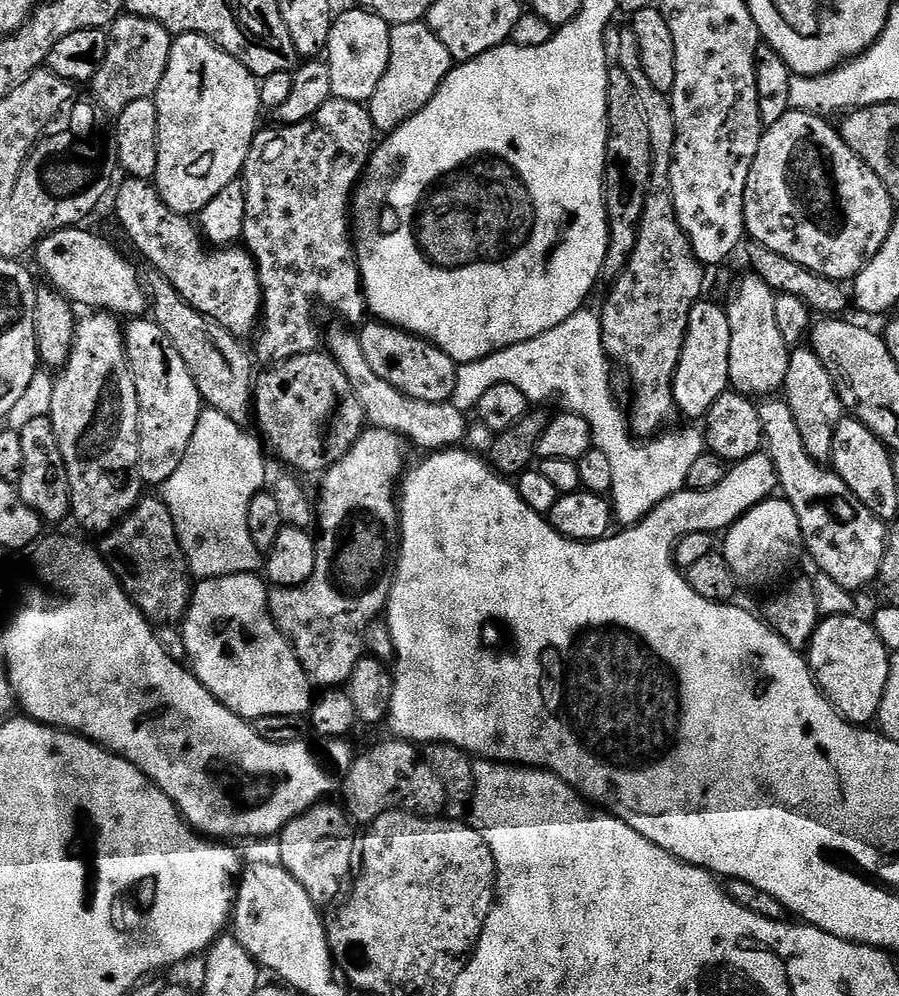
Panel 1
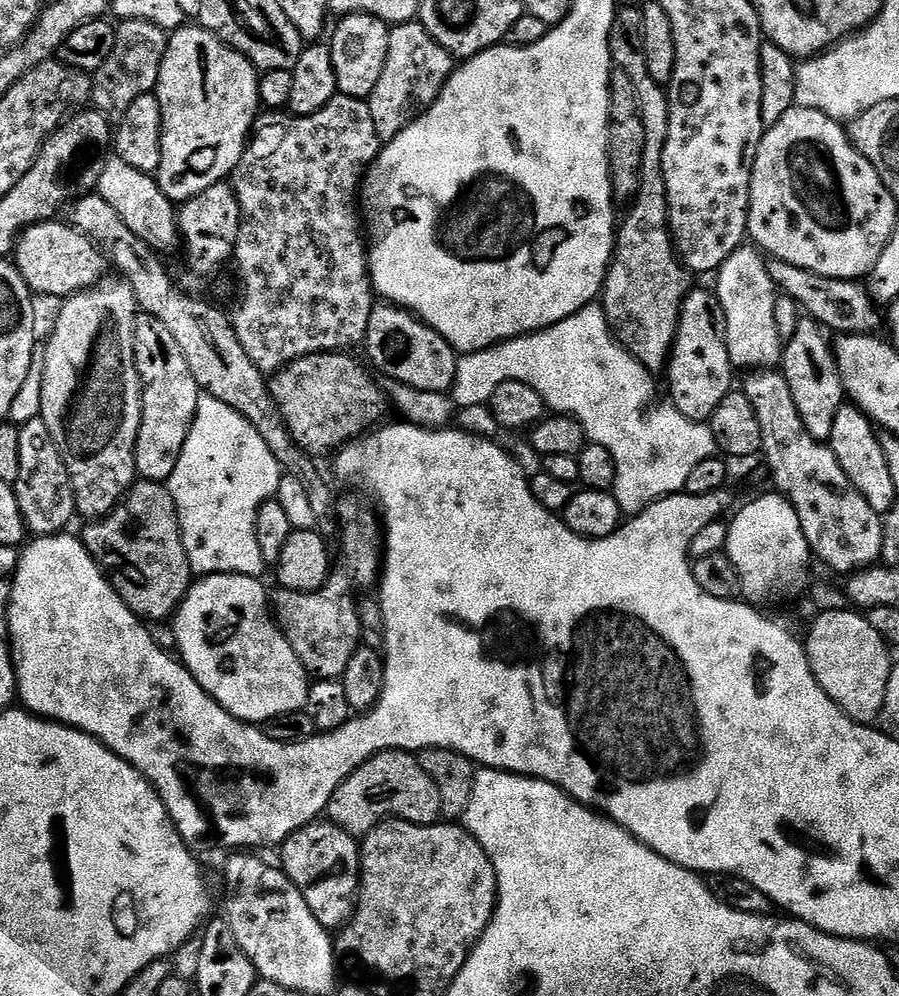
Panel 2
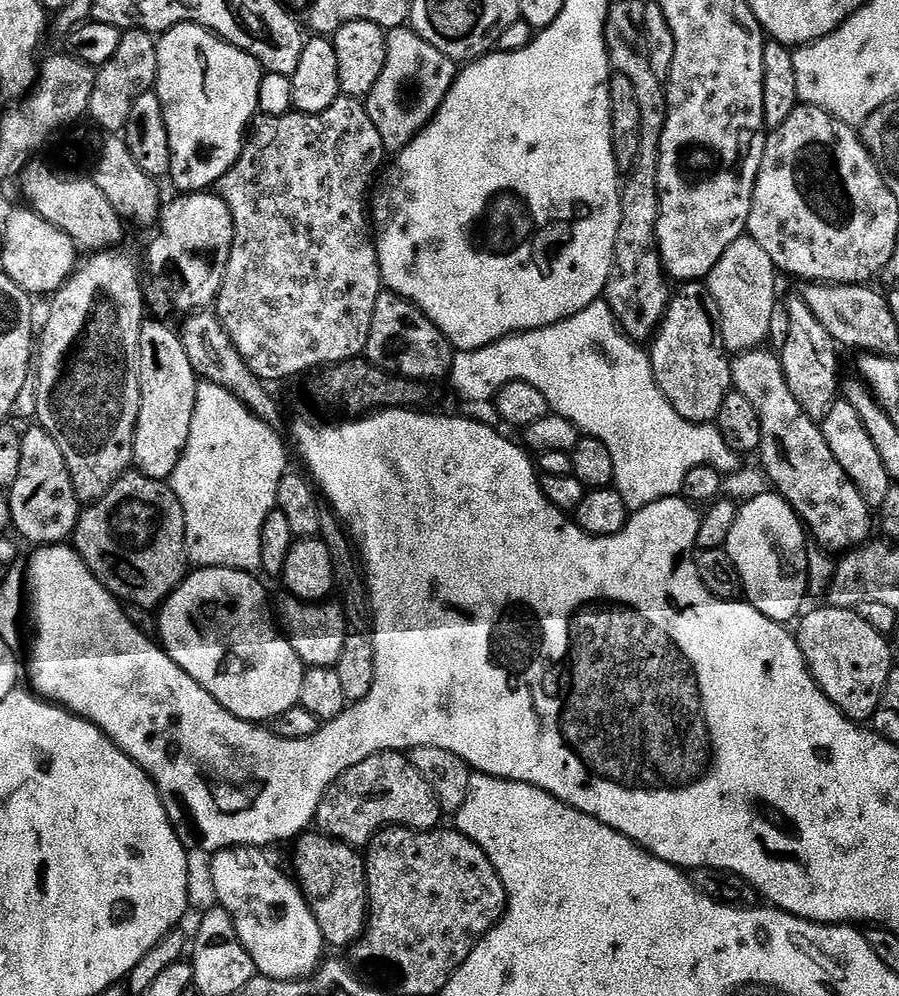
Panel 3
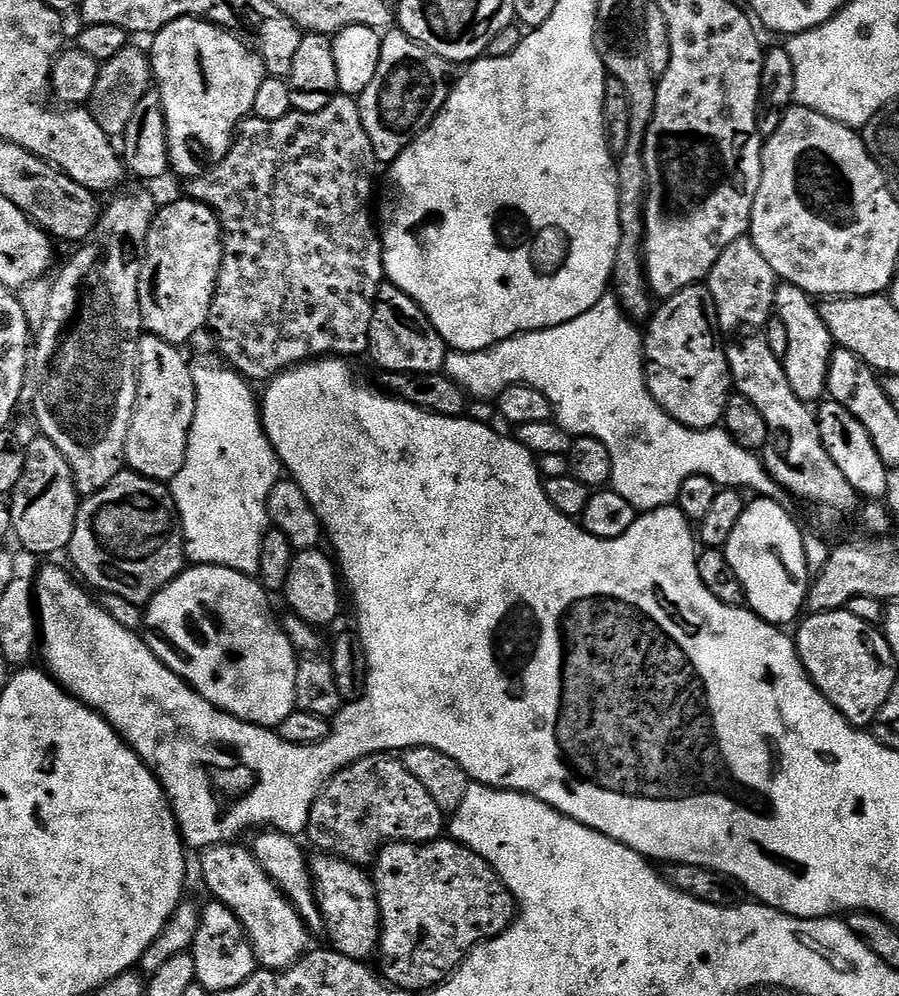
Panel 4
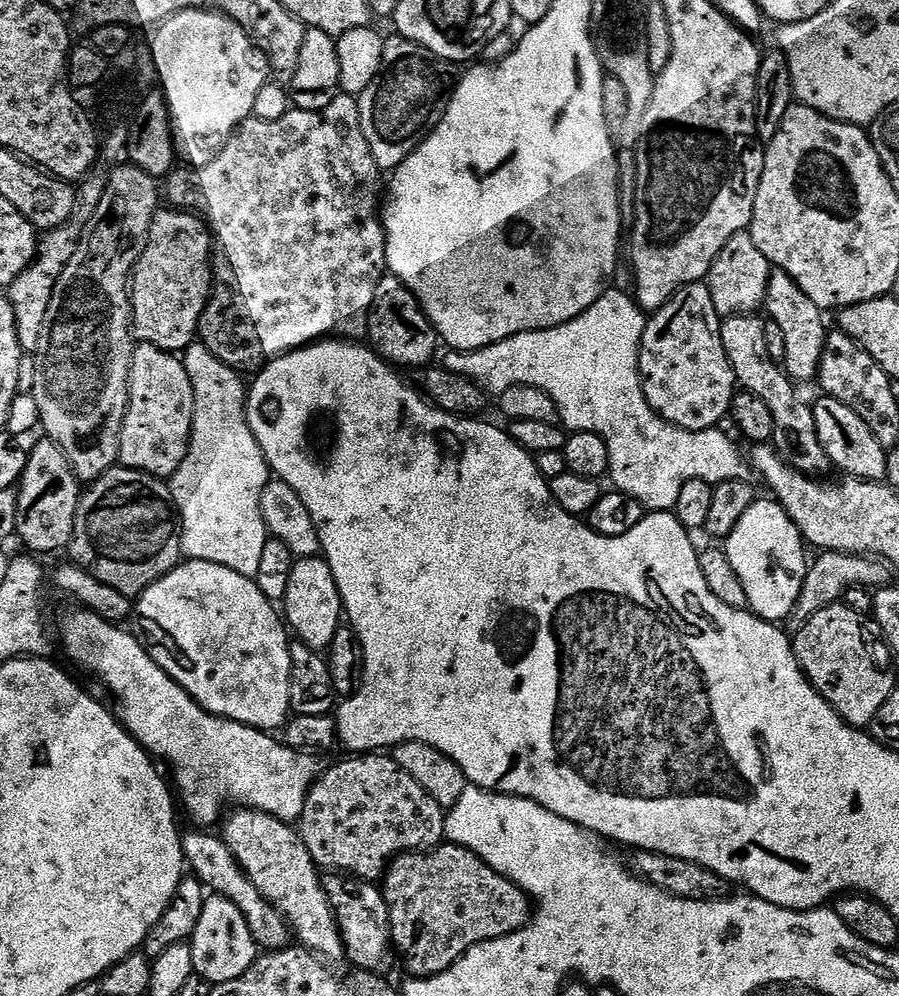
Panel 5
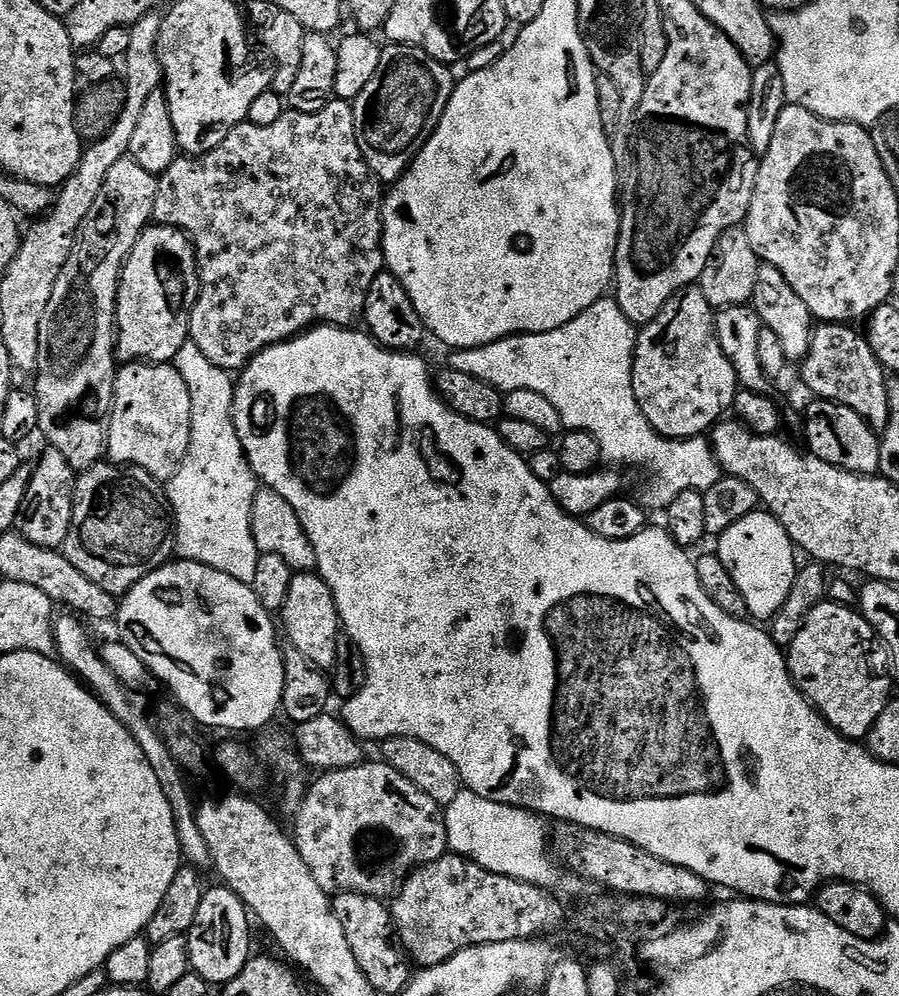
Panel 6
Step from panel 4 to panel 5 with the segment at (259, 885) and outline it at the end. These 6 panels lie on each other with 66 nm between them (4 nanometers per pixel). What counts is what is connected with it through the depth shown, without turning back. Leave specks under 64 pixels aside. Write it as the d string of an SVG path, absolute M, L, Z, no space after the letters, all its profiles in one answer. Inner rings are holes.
M192 830L196 832L185 831L182 836L182 843L184 845L184 859L186 861L187 867L190 869L191 875L195 876L201 884L204 885L205 889L209 893L224 896L234 904L242 912L244 918L248 925L250 926L250 934L254 938L257 949L263 950L265 953L279 952L290 944L290 929L288 924L285 923L283 917L271 904L265 900L264 896L261 895L259 890L253 886L249 878L240 869L240 864L237 863L234 857L230 854L228 848L224 847L224 841L219 835L208 836L212 834L207 834L202 830Z

